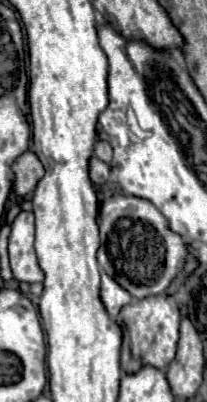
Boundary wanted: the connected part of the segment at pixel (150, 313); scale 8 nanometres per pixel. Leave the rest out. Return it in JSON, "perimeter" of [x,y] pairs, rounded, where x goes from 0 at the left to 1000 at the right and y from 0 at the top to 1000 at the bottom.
{"perimeter":[[[705,736],[686,746],[599,761],[560,791],[599,821],[589,851],[589,920],[609,930],[667,925],[686,910],[744,910],[792,920],[850,886],[850,856],[870,841],[870,776],[831,736]]]}

